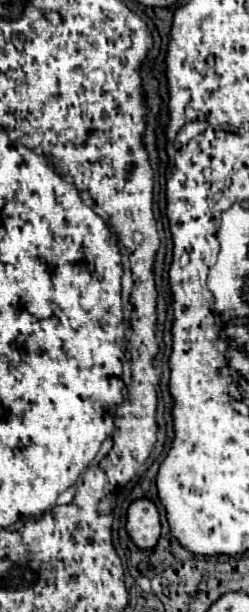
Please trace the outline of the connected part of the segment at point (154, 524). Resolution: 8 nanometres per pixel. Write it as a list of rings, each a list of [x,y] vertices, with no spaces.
[[[142,498],[130,504],[128,516],[126,516],[126,528],[134,544],[142,550],[154,548],[158,538],[160,538],[160,514],[158,508],[154,506],[152,500]]]

